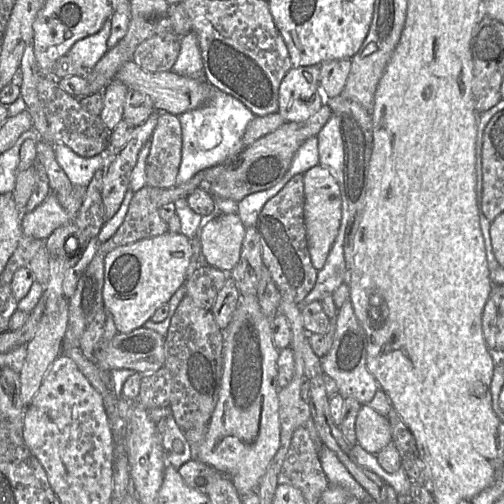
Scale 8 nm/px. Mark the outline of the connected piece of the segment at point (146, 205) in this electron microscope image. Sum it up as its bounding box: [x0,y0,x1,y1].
[98,185,169,255]

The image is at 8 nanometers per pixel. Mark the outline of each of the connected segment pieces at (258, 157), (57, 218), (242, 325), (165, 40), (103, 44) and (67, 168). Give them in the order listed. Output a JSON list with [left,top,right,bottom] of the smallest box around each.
[[207,106,333,201],[21,192,69,241],[192,293,280,497],[132,32,181,72],[67,18,111,70],[55,143,107,187]]

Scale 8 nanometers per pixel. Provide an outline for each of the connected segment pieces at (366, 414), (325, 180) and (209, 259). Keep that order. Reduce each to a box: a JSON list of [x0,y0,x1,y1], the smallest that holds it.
[[355,405,392,455],[304,164,342,271],[199,213,246,273]]

